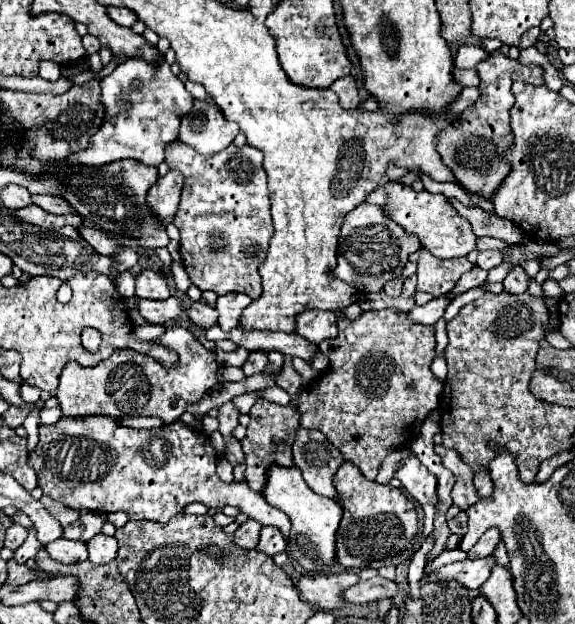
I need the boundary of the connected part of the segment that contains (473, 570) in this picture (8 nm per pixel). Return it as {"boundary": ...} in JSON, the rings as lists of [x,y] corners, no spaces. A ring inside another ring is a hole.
{"boundary":[[[487,557],[487,559],[465,559],[465,561],[457,561],[451,565],[445,565],[439,569],[439,573],[421,579],[421,583],[427,583],[427,579],[455,579],[463,585],[467,585],[471,591],[479,591],[481,585],[487,581],[487,577],[491,575],[491,569],[497,565],[495,557]]]}

